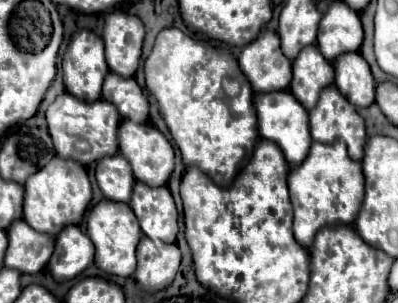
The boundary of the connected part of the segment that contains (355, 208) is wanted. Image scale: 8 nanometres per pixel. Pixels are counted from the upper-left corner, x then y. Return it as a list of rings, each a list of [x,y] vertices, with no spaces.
[[[313,142],[309,156],[301,166],[289,172],[289,194],[295,210],[293,234],[295,240],[309,248],[319,228],[331,224],[353,224],[359,212],[359,202],[363,202],[363,170],[361,162],[347,156],[347,146],[343,142],[321,144]]]

